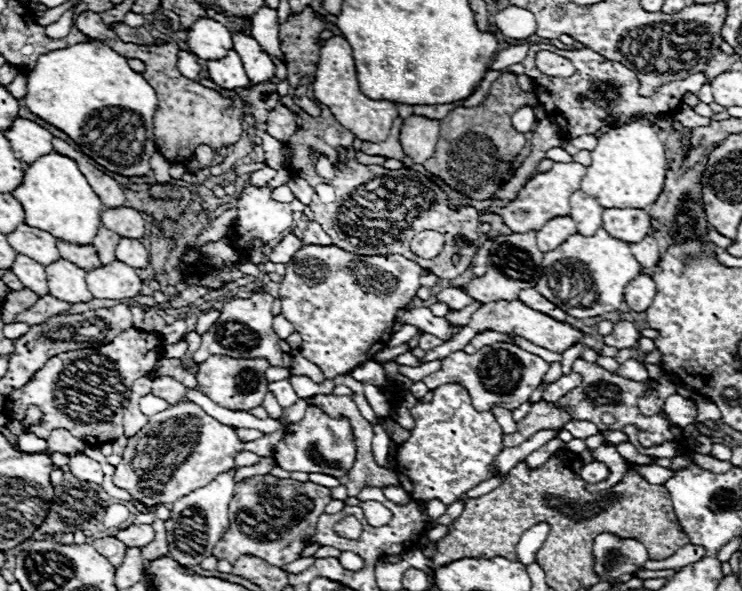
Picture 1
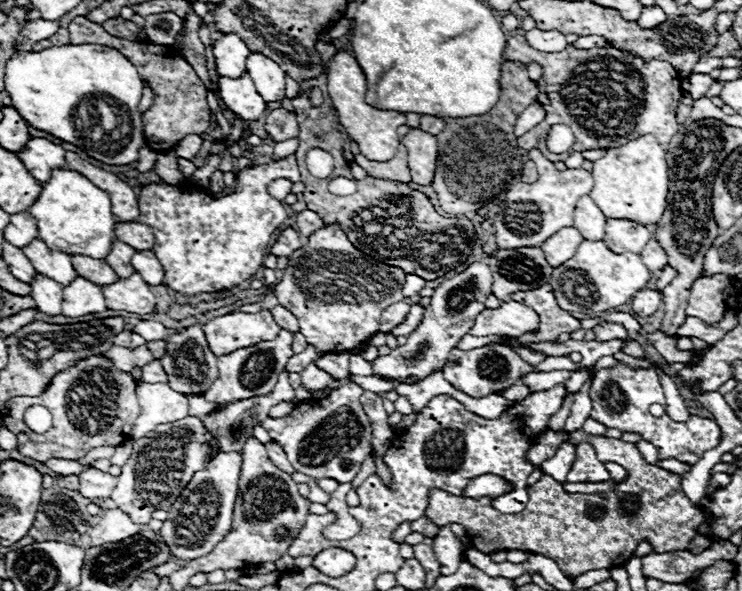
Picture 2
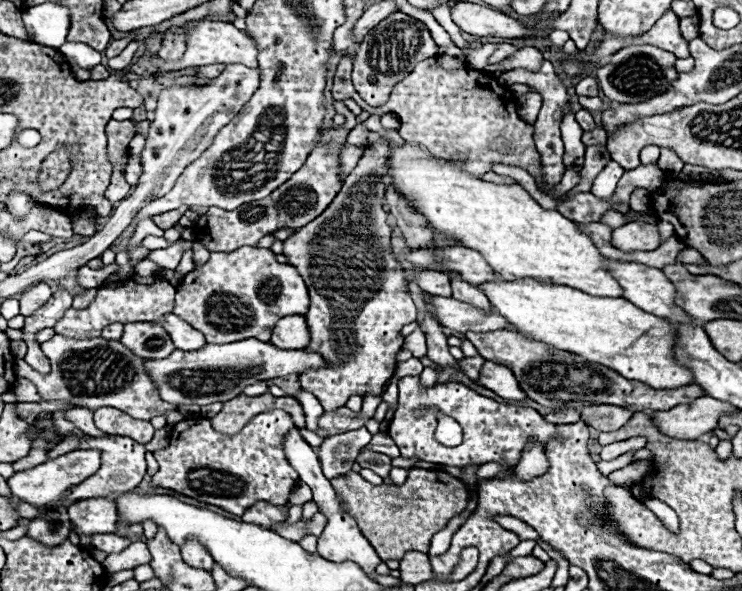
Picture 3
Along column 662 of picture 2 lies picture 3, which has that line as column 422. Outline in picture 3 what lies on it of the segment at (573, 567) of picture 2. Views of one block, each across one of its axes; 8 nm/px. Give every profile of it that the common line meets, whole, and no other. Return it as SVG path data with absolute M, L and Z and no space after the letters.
M410 468L408 480L402 486L374 486L356 472L342 474L330 482L336 494L342 498L346 510L358 522L362 534L370 540L384 562L402 560L408 550L428 552L430 538L442 530L456 512L462 512L470 500L470 488L460 478L446 474L444 482L438 472L422 468Z

